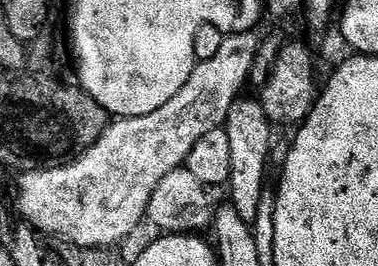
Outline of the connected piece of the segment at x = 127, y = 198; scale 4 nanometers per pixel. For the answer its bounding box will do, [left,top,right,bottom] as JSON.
[18,31,261,249]

